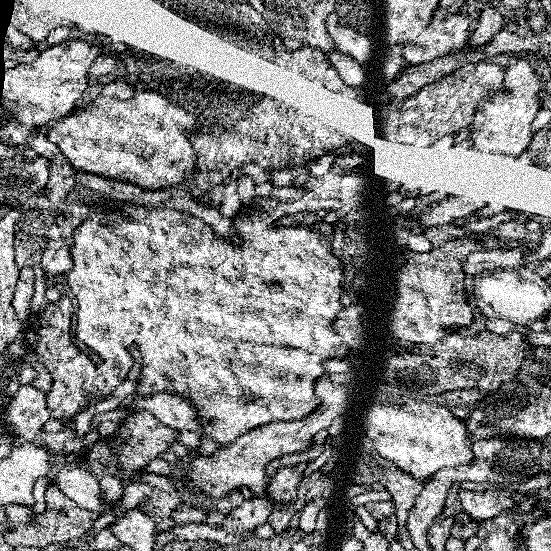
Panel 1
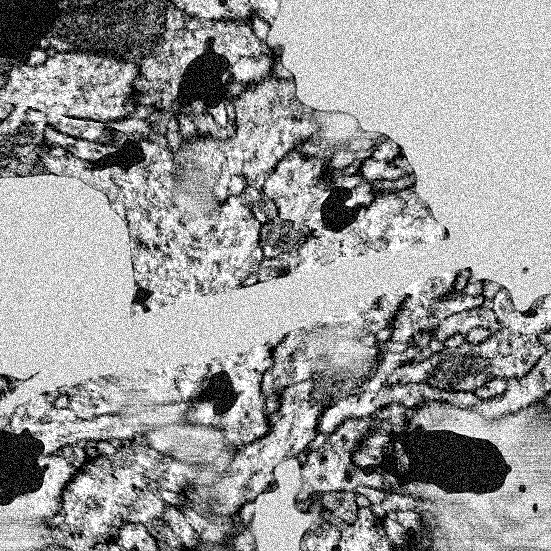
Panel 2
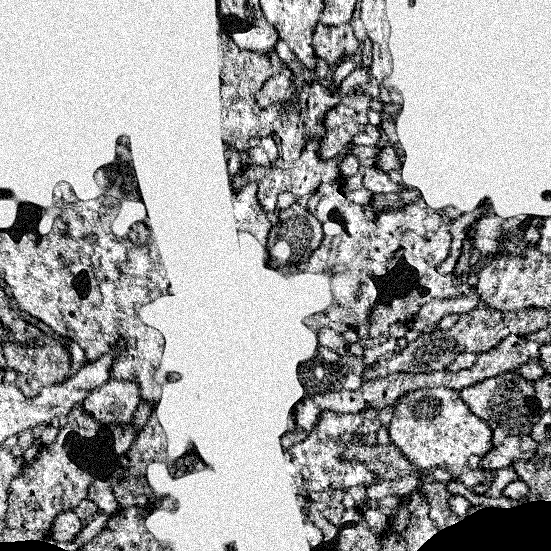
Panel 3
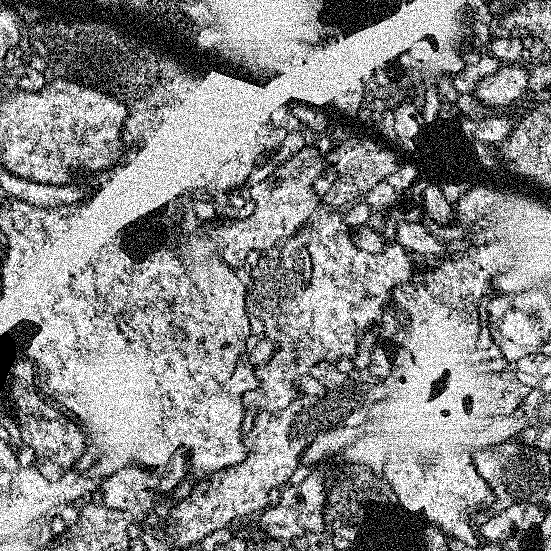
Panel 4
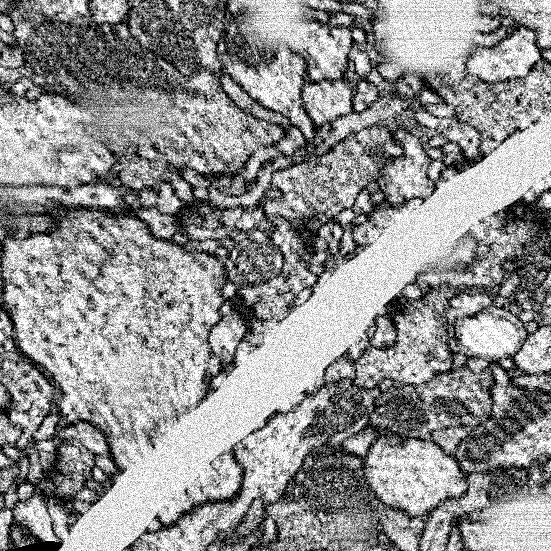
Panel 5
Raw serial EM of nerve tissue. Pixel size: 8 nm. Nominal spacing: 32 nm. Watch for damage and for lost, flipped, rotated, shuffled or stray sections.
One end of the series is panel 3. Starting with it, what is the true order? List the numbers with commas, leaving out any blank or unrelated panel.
3, 2, 4, 1, 5

